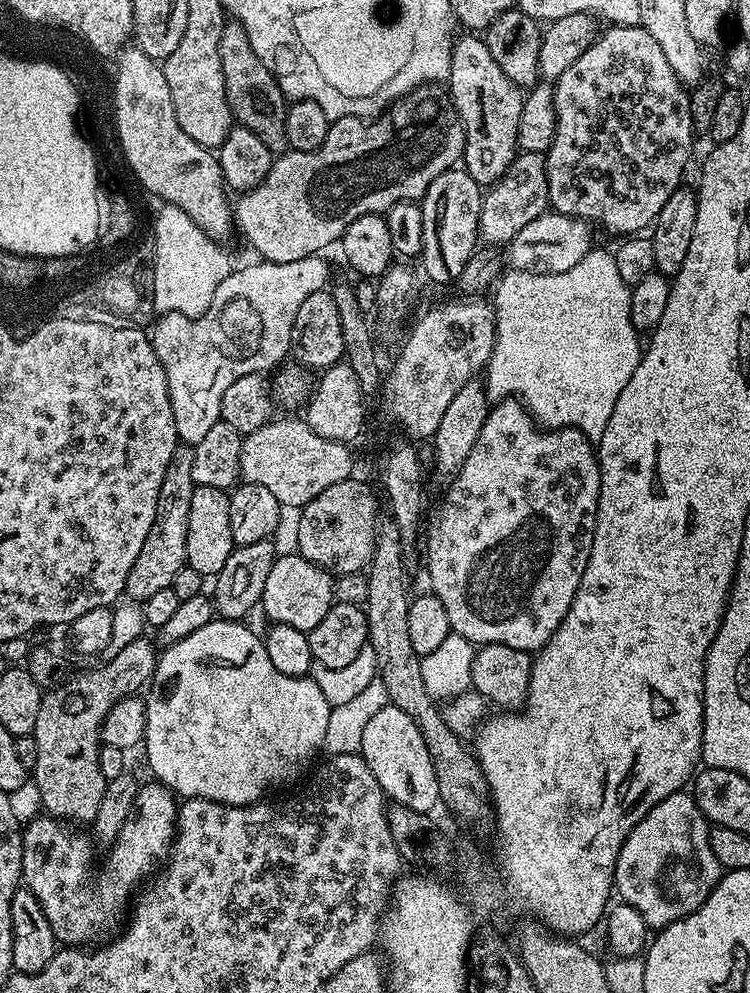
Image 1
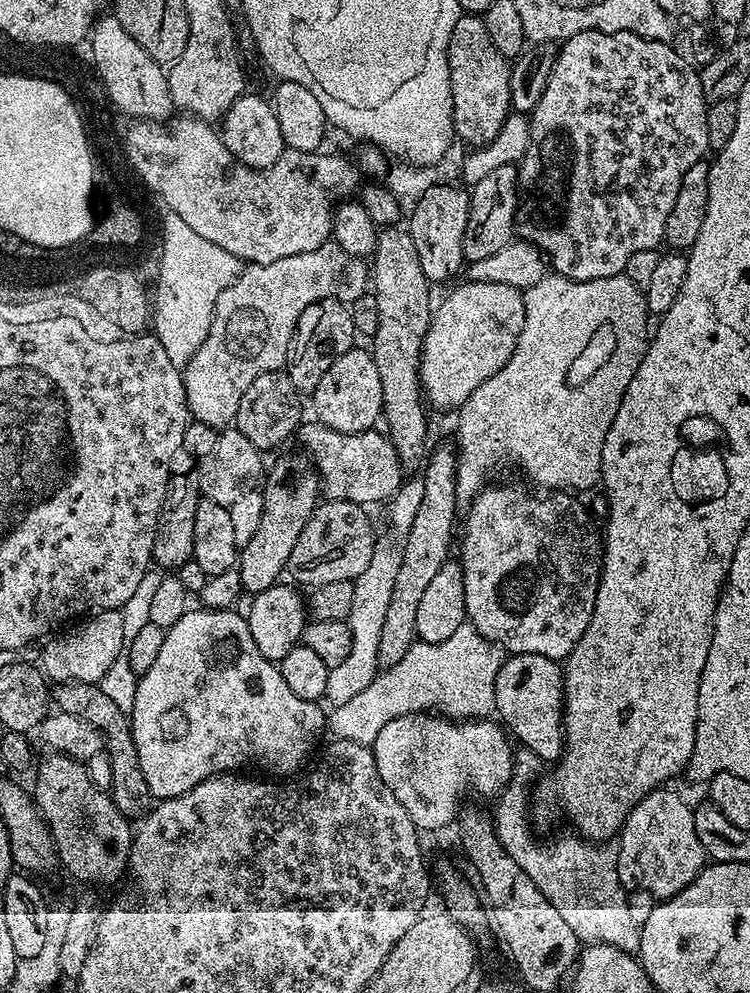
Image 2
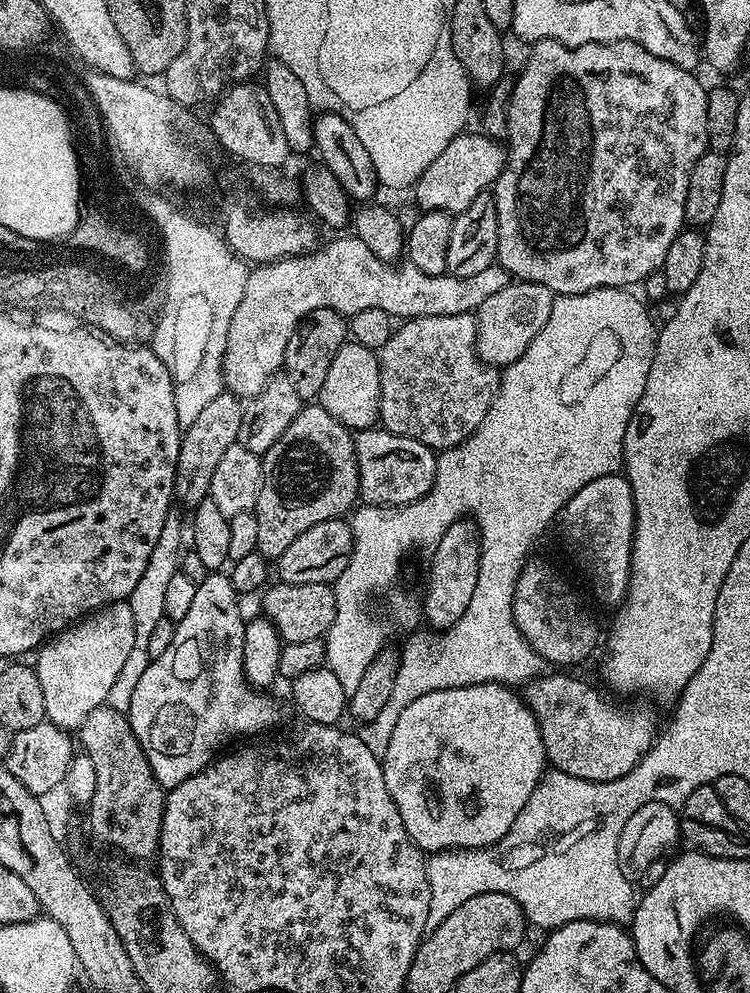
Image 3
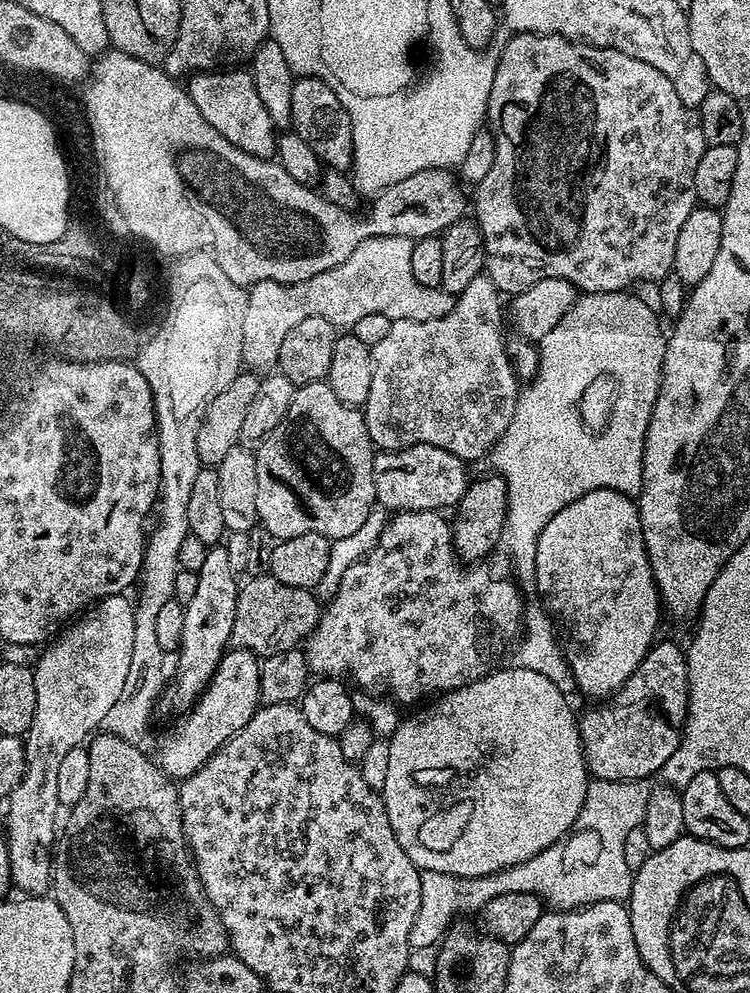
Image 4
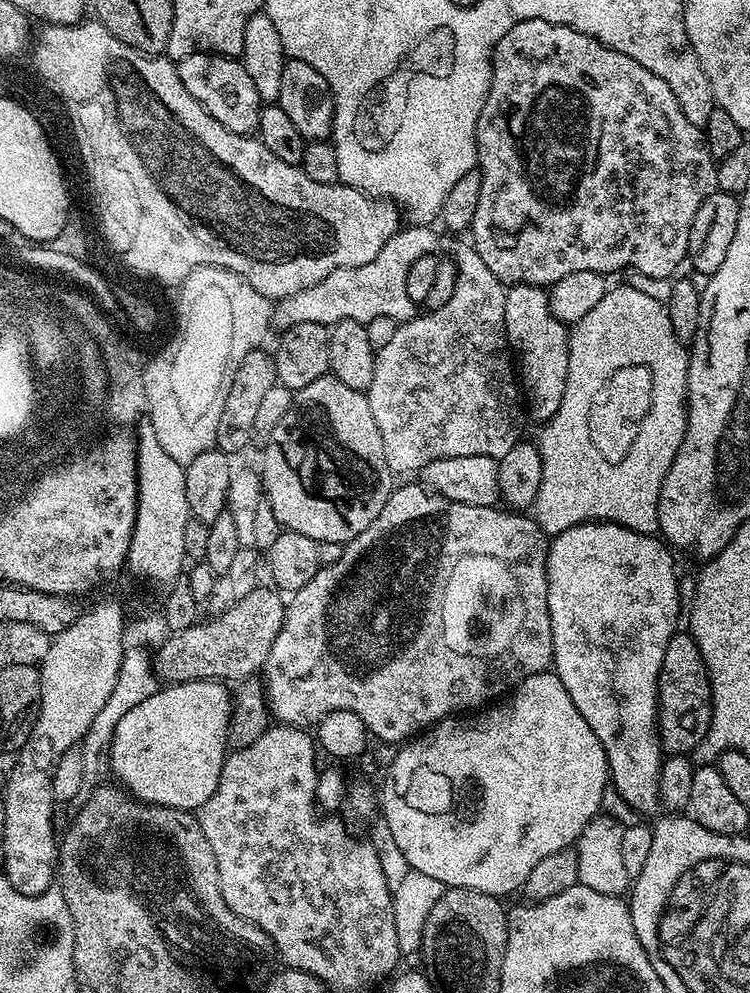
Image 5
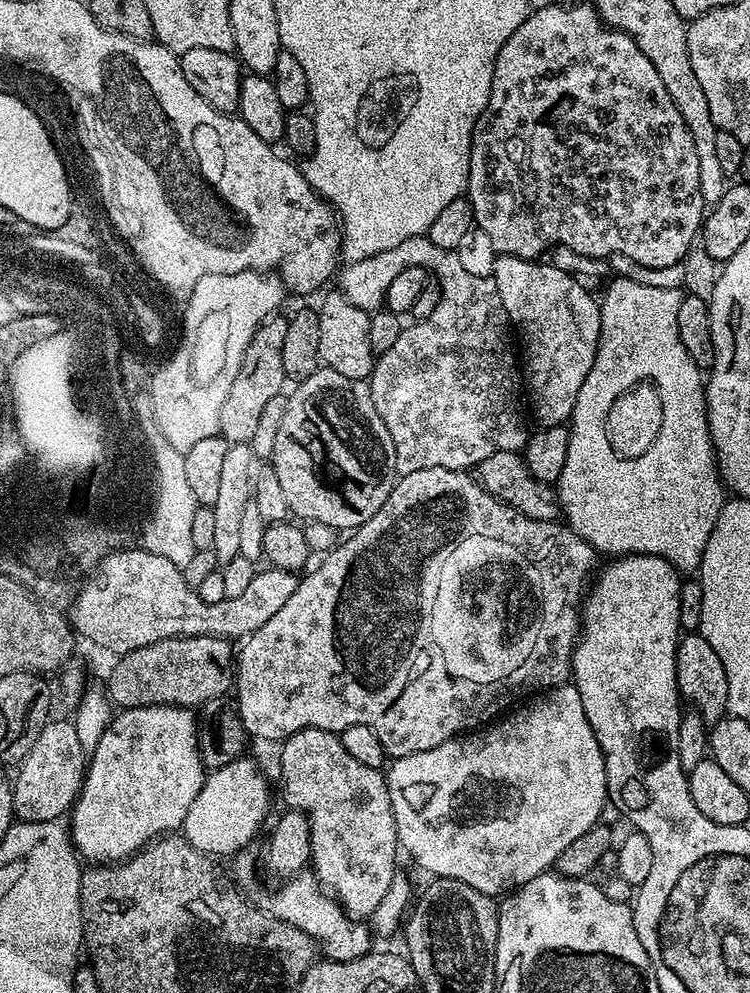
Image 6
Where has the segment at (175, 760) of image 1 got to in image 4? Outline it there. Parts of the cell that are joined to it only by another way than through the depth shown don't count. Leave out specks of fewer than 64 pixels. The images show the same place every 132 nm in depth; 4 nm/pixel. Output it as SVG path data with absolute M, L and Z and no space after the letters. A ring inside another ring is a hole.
M209 550L202 565L200 585L191 602L184 605L184 643L176 664L176 689L172 692L172 704L183 709L191 705L195 697L208 687L210 674L224 656L226 642L232 638L232 609L234 607L234 573L227 550ZM220 551L220 552L216 552ZM225 644L225 645L224 645ZM184 704L184 705L183 705Z

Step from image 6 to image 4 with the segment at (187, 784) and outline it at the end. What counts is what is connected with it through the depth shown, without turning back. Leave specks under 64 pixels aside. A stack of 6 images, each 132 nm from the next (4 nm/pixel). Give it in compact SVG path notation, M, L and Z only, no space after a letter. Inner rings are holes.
M245 648L225 651L215 671L210 674L208 687L195 697L194 703L183 713L185 716L177 722L176 728L170 729L161 738L158 755L160 767L173 778L194 774L230 737L238 734L246 722L250 722L259 707L260 660Z

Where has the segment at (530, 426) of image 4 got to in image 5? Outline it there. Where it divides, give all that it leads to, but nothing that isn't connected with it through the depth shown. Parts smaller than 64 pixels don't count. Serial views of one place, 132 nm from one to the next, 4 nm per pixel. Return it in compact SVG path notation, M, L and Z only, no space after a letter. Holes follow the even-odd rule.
M609 287L608 293L576 324L571 325L568 334L568 377L566 378L566 394L562 394L562 406L548 420L543 421L538 439L538 447L542 454L542 486L538 486L538 494L534 505L534 519L545 534L555 534L570 526L578 526L589 522L611 522L621 524L635 532L655 533L660 527L658 522L658 498L662 490L662 482L682 446L682 438L688 425L688 353L686 344L675 336L671 329L670 315L667 314L665 301L655 300L648 292L640 288ZM624 364L650 364L656 374L656 382L662 386L664 398L664 458L644 458L644 454L628 456L624 466L609 467L601 463L598 455L590 450L591 436L580 432L580 410L586 404L586 396L592 396L592 388L602 382L606 374L614 368L624 368Z

